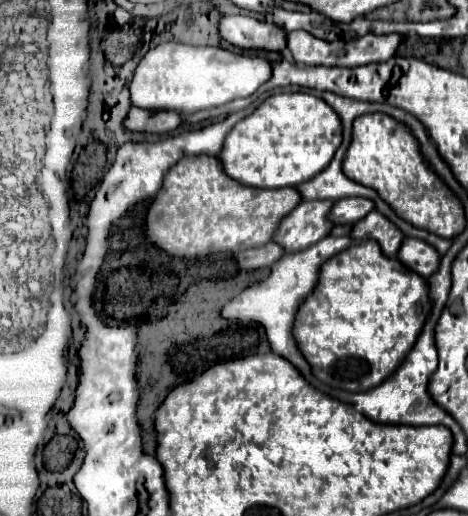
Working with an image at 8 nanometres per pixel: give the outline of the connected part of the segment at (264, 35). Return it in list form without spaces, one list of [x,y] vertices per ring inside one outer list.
[[[225,16],[221,20],[221,36],[239,48],[285,50],[287,32],[273,22],[263,22],[253,16]]]

